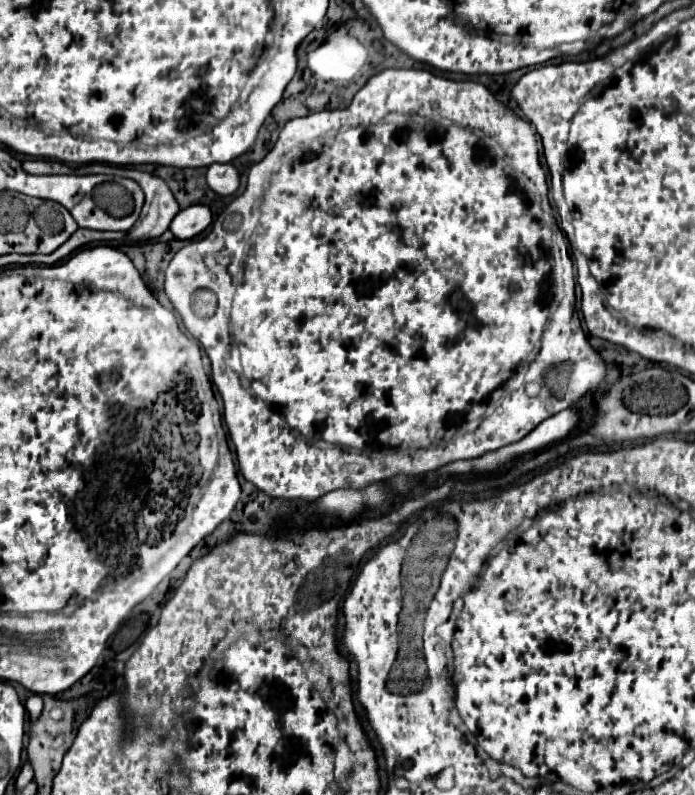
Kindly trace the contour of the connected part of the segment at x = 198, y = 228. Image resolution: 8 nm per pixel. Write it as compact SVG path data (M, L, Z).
M195 204L189 206L185 210L181 210L173 222L171 222L171 232L175 234L175 238L179 240L191 240L197 234L201 234L213 220L213 214L209 210L209 206L203 204Z

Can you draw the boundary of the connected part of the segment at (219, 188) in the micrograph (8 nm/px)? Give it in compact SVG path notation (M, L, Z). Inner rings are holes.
M213 164L207 170L207 184L221 196L229 196L239 188L239 172L233 164Z

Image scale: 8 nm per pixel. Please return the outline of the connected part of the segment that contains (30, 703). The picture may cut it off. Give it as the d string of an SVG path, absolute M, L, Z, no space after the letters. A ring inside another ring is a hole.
M29 696L27 702L25 702L25 708L27 708L31 720L37 718L37 714L41 714L41 710L43 710L43 700L41 700L41 696Z

